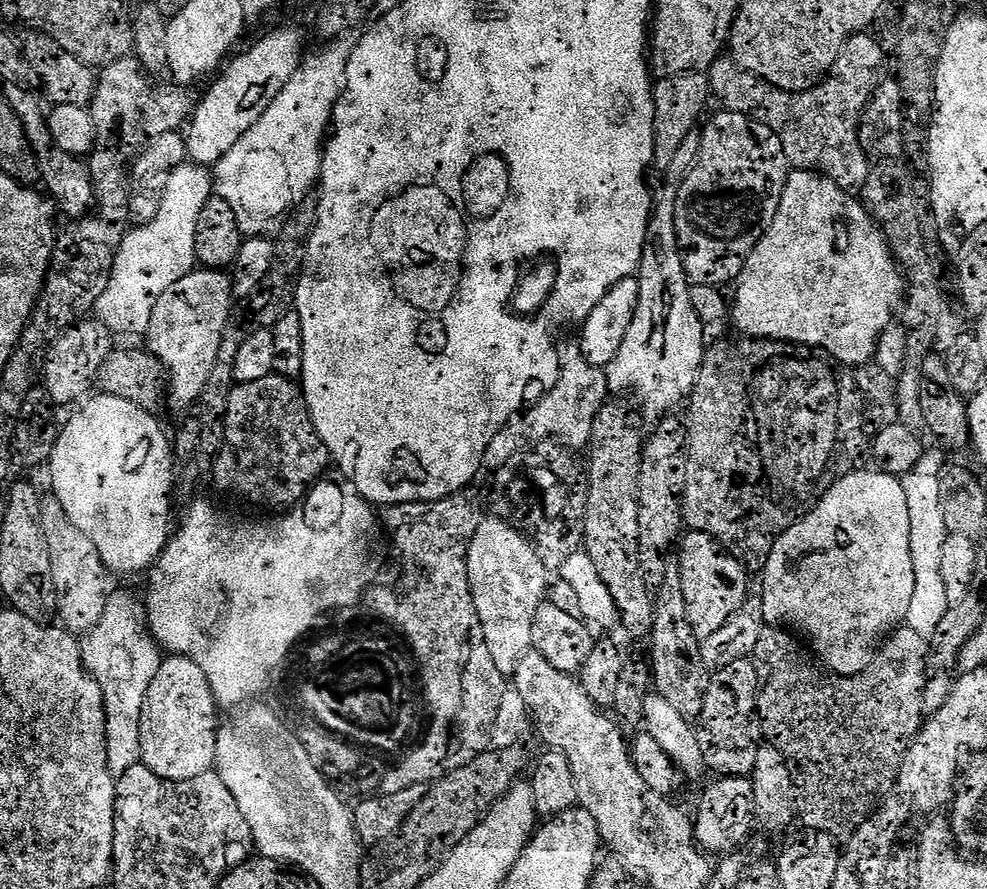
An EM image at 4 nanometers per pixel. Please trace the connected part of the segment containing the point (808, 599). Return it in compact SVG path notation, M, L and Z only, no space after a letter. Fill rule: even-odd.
M857 470L836 481L829 492L812 507L810 512L804 515L797 524L790 526L784 533L777 536L772 544L772 552L768 555L768 564L762 569L762 577L764 576L763 619L765 621L768 619L772 623L769 625L783 626L785 629L799 634L807 641L810 648L810 643L812 643L813 649L811 648L811 651L818 657L819 663L829 673L835 674L837 677L863 676L872 668L878 659L878 653L881 651L881 649L879 650L880 643L883 642L884 636L890 635L894 630L896 632L905 623L916 586L914 562L911 560L910 514L908 513L907 494L904 492L904 485L897 477L889 473L879 470L866 471Z

